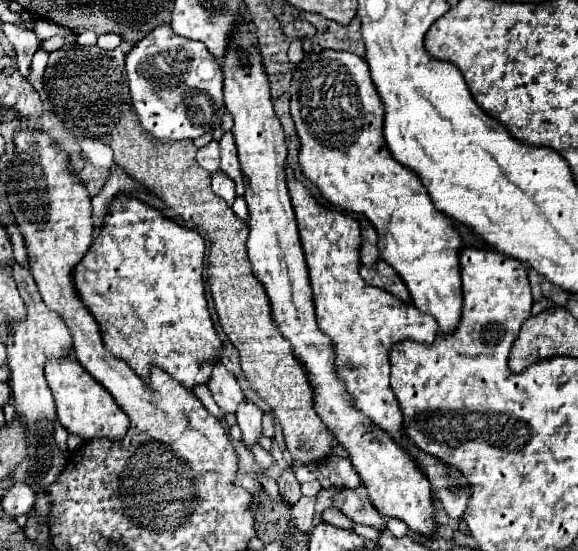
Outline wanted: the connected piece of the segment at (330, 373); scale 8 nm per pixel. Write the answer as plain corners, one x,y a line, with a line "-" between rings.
240,22
236,34
232,36
232,46
222,60
224,72
224,102
226,110
234,118
232,134
238,146
238,158
242,164
244,186
248,202
248,258
258,282
264,286
266,296
272,306
272,320
280,334
292,344
294,356
304,366
308,380
314,390
314,406
322,422
328,426
336,442
346,450
354,470
360,474
362,484
374,508
388,516
398,518
408,524
410,530
420,534
432,534
436,530
436,520
432,514
432,494
430,482
416,462
396,444
384,430
380,430
368,416
364,416
348,398
344,382
336,374
334,366
334,344
324,336
314,318
314,302
308,280
308,268
304,252
298,238
298,226
294,220
294,210
286,186
286,144
284,130
276,118
268,78
262,68
262,58
252,44
252,32
248,22

